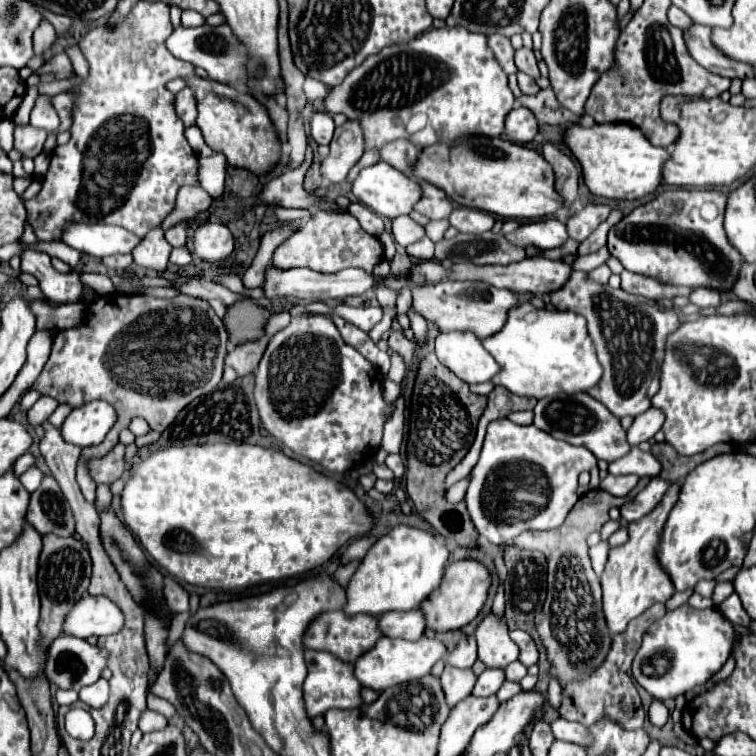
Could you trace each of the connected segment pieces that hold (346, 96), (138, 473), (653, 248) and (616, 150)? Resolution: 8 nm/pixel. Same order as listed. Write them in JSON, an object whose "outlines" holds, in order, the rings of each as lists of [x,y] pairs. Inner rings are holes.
{"outlines":[[[[444,26],[426,30],[406,44],[386,46],[378,54],[366,58],[342,80],[342,84],[330,88],[328,96],[324,98],[324,110],[328,114],[344,114],[348,120],[360,122],[364,150],[380,152],[384,144],[400,138],[414,142],[418,150],[434,144],[450,146],[454,140],[472,134],[500,138],[504,134],[504,118],[514,108],[514,102],[516,100],[508,86],[508,78],[494,60],[486,44],[486,36],[474,34],[464,26]]],[[[202,444],[202,446],[170,446],[164,450],[152,452],[148,458],[134,462],[130,466],[130,478],[124,484],[122,490],[122,514],[124,514],[124,524],[126,528],[138,536],[142,548],[150,554],[150,558],[162,566],[170,576],[174,576],[180,582],[200,586],[200,588],[222,588],[222,590],[232,590],[232,588],[246,588],[270,580],[282,580],[282,578],[292,578],[304,572],[310,572],[324,562],[330,560],[348,540],[356,538],[358,534],[366,534],[372,528],[372,518],[366,514],[364,504],[356,498],[356,494],[336,480],[314,472],[310,466],[300,464],[288,456],[284,456],[278,450],[262,448],[262,446],[252,446],[252,444]]],[[[666,190],[652,202],[638,206],[624,216],[608,234],[608,250],[622,266],[630,272],[638,272],[648,278],[658,278],[662,284],[688,286],[688,288],[710,288],[720,294],[730,292],[742,270],[742,256],[728,242],[722,228],[724,222],[726,194],[720,190]]],[[[576,124],[566,132],[566,142],[582,166],[590,192],[614,200],[640,200],[652,194],[662,184],[662,170],[670,160],[666,148],[652,146],[642,130],[630,124],[594,124],[590,128]]]]}

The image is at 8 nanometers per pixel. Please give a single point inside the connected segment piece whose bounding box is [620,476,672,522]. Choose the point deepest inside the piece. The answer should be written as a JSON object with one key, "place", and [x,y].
{"place":[647,500]}

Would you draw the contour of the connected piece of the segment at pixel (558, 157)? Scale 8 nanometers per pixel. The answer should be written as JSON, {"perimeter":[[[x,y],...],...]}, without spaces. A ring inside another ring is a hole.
{"perimeter":[[[544,140],[542,154],[552,164],[552,168],[556,172],[558,194],[562,194],[562,198],[566,200],[566,208],[570,208],[570,204],[578,198],[580,172],[576,168],[576,162],[570,156],[566,156],[552,140]]]}

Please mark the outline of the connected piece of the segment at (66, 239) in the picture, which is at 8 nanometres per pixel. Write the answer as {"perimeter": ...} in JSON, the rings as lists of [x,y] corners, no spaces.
{"perimeter":[[[66,222],[62,232],[62,242],[70,248],[82,250],[90,256],[104,258],[112,254],[128,254],[140,242],[132,232],[120,226],[102,226],[102,224],[82,224]]]}

